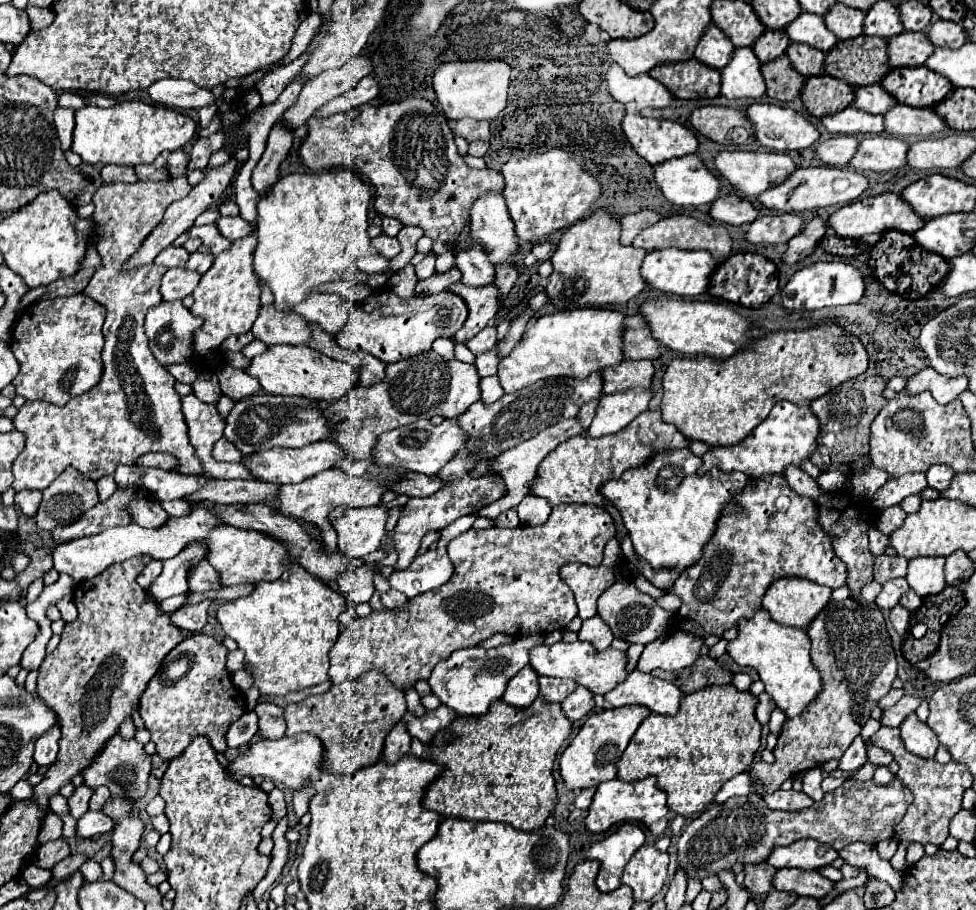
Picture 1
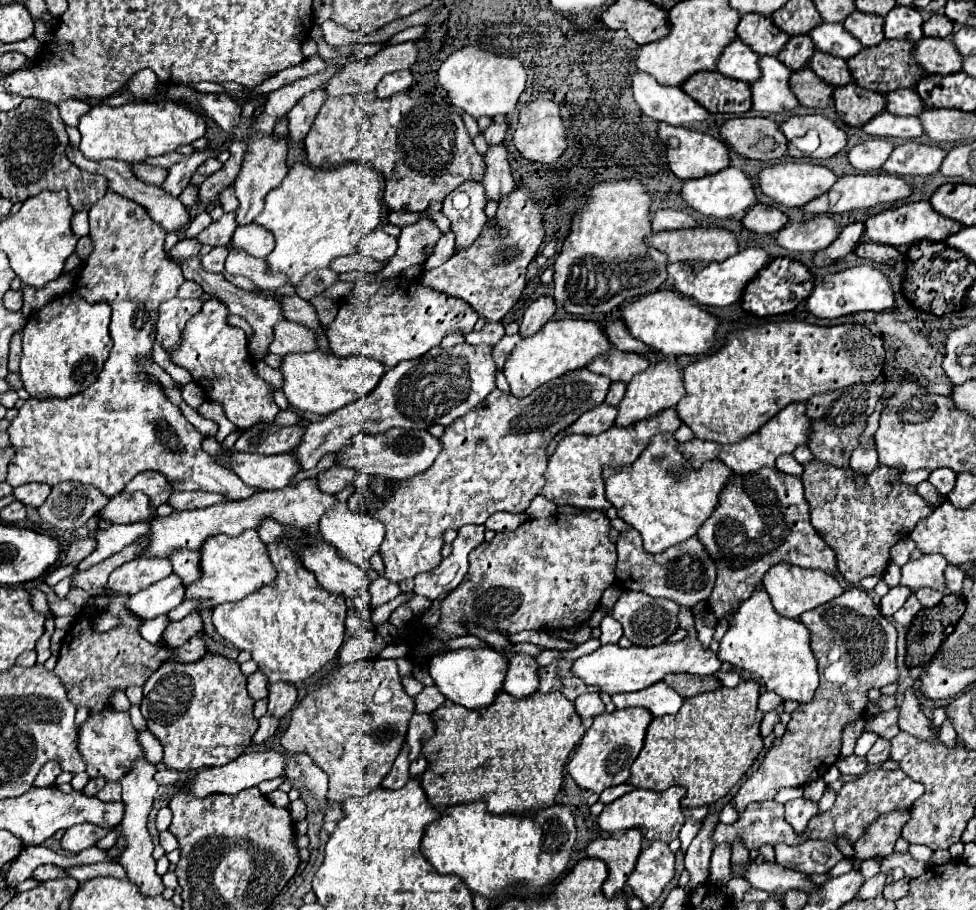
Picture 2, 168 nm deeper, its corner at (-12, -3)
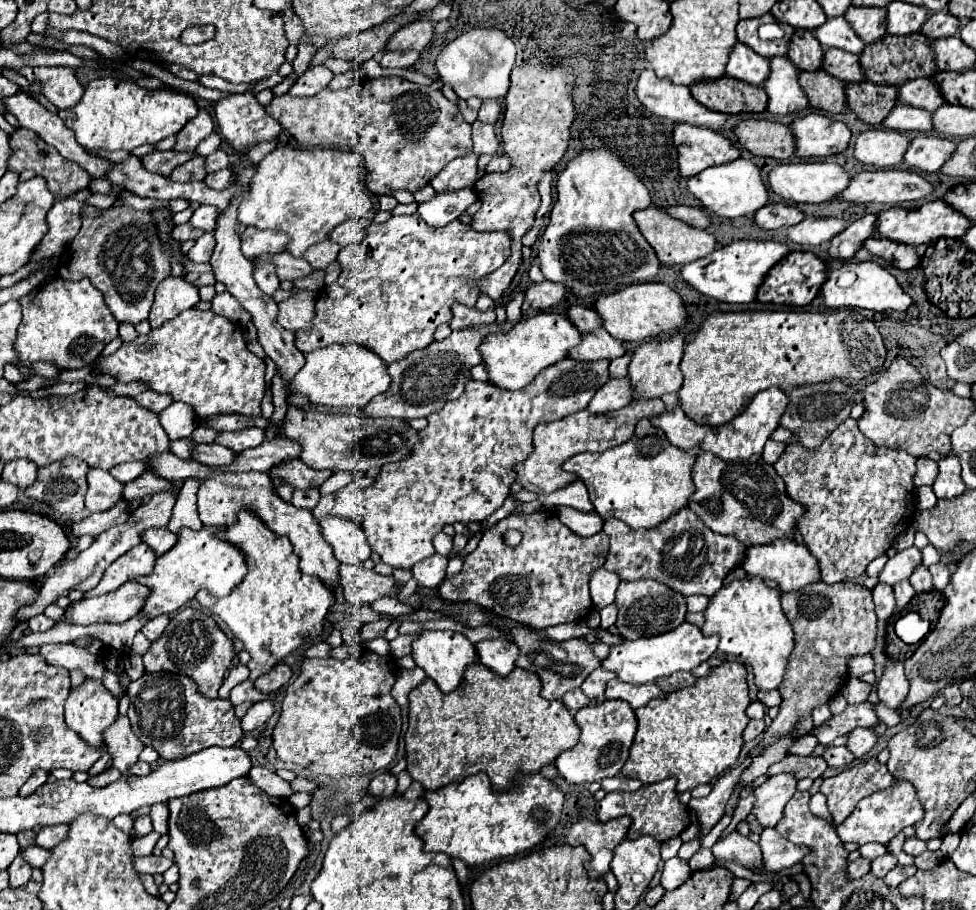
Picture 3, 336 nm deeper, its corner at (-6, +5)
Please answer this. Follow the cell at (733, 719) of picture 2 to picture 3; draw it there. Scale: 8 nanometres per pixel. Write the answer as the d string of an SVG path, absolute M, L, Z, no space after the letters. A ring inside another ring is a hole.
M724 662L710 670L708 676L696 678L694 686L674 690L664 698L650 700L646 706L636 710L638 732L634 736L634 744L630 748L628 762L622 766L620 774L628 778L638 778L644 784L654 784L666 780L670 776L678 778L676 790L686 792L696 788L698 784L708 784L728 768L732 768L742 750L742 732L748 724L746 708L750 706L748 684L746 684L746 668L740 662Z

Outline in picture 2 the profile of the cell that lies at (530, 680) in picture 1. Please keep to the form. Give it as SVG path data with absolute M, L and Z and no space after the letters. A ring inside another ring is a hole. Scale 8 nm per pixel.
M530 654L512 656L508 676L504 680L504 690L514 698L528 698L538 692L538 686L538 662Z

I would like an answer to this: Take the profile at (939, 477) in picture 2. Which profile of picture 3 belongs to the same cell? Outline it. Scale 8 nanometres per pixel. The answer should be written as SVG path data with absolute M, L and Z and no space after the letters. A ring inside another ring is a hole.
M920 456L916 460L916 474L914 474L914 486L930 486L934 482L934 476L938 474L938 464L926 456Z

